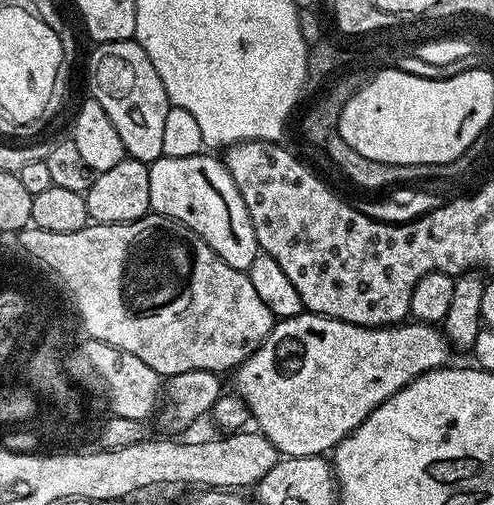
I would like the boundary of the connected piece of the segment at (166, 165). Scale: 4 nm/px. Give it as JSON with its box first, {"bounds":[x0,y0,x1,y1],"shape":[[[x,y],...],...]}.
{"bounds":[148,154,258,270],"shape":[[[201,154],[190,158],[170,158],[163,155],[148,165],[150,174],[150,209],[157,216],[168,216],[177,220],[195,236],[201,236],[210,250],[230,266],[247,270],[258,254],[254,226],[234,186],[234,178],[226,170],[223,159],[216,160],[212,154]]]}

